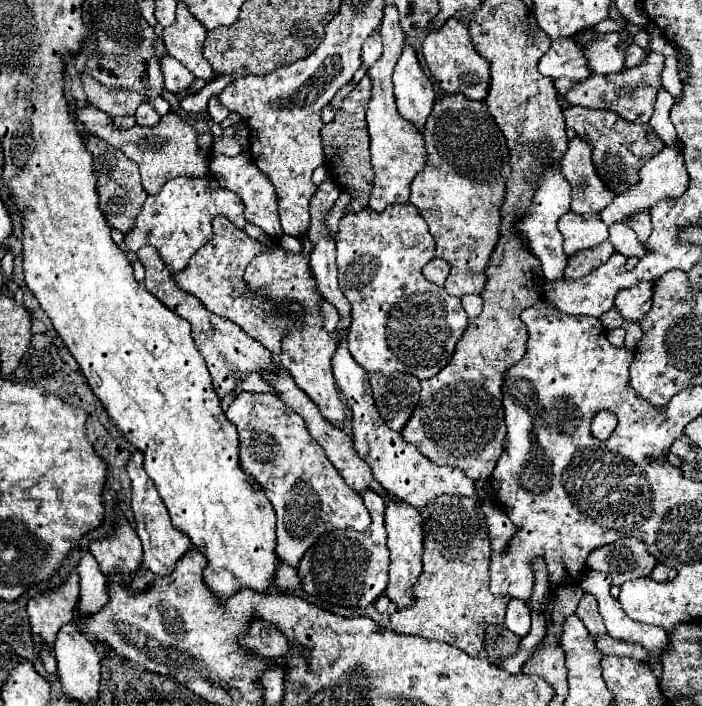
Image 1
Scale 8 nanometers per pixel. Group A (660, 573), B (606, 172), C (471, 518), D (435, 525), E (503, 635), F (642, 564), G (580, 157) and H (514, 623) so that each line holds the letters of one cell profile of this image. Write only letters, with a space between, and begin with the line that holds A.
A
B
C D
E
F
G
H

